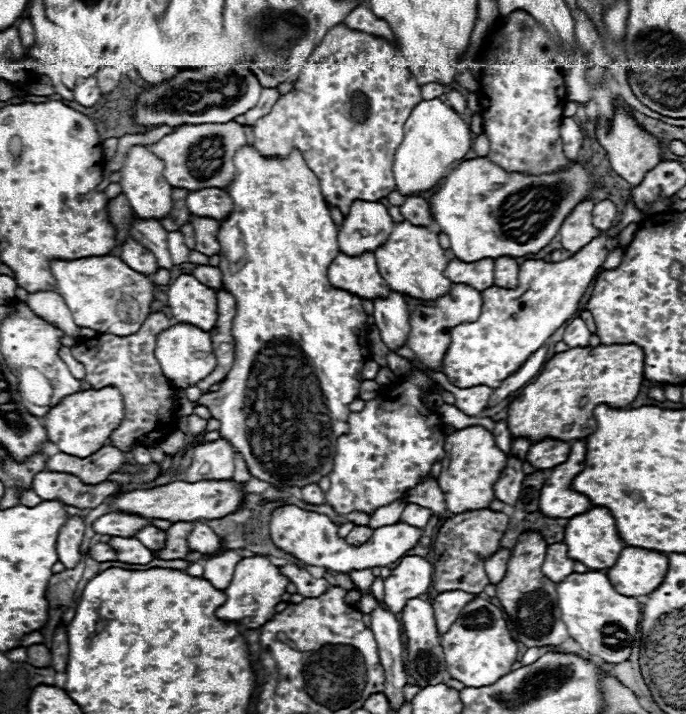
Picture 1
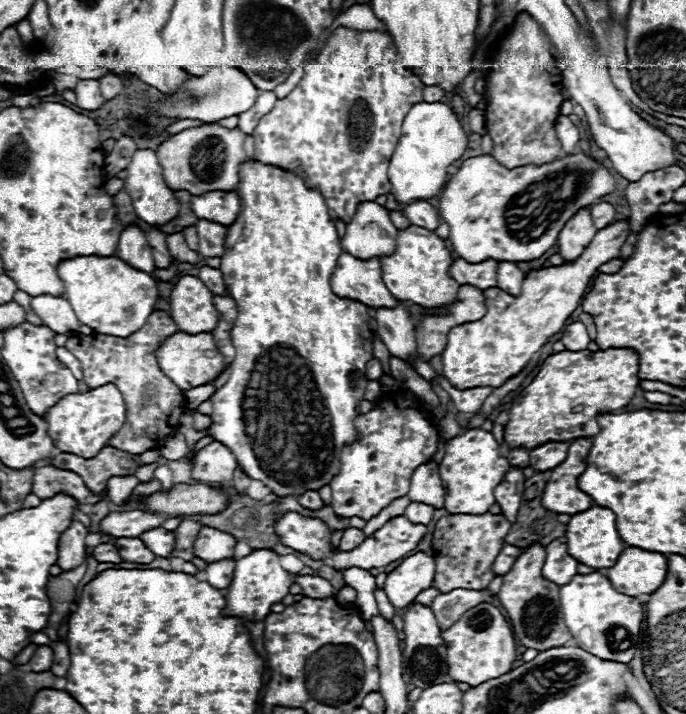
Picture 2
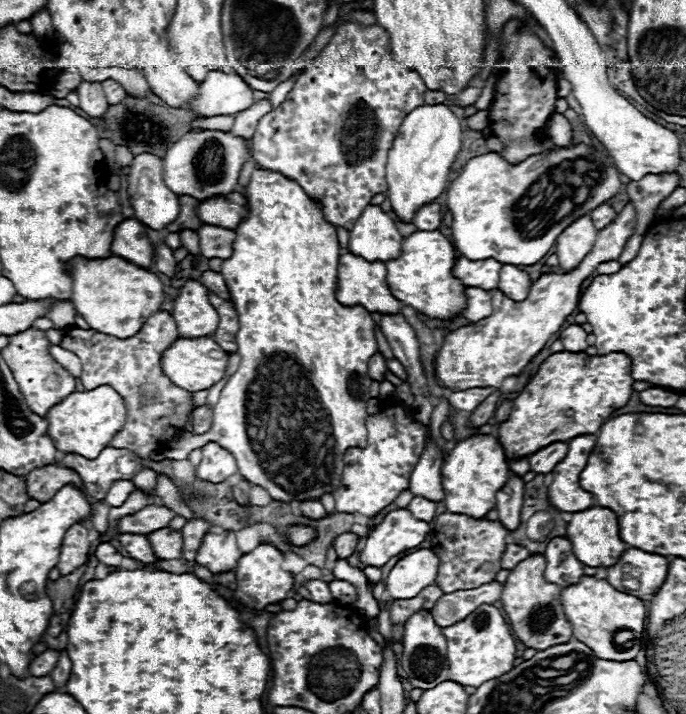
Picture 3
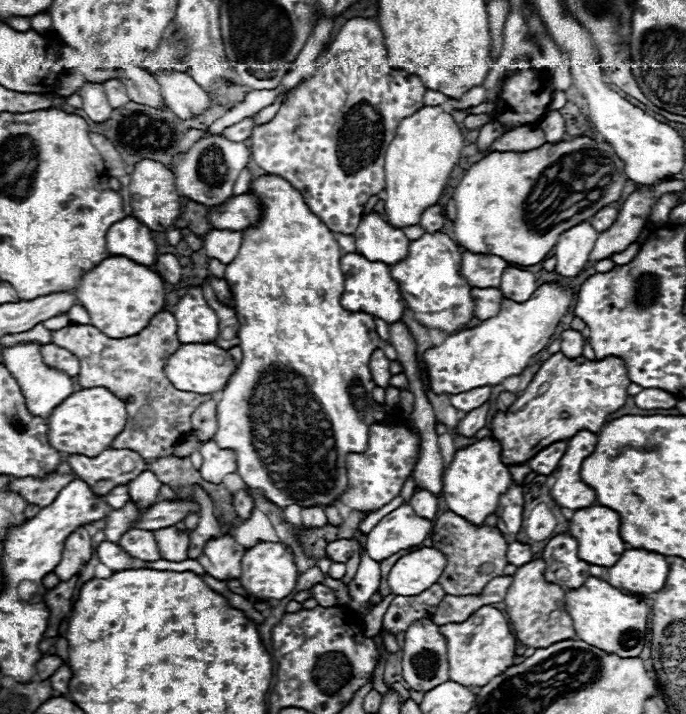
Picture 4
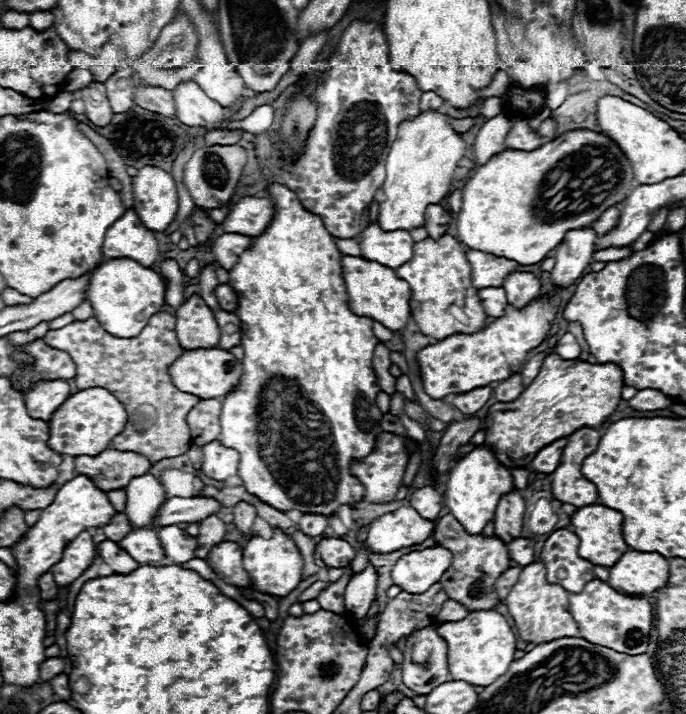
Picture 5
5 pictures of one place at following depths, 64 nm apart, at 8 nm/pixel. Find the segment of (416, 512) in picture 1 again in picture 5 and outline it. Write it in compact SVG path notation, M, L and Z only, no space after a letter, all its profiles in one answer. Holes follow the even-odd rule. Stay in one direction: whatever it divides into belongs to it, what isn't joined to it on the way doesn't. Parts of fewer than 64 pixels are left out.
M424 486L410 496L410 506L426 520L436 520L442 508L442 494L432 486Z

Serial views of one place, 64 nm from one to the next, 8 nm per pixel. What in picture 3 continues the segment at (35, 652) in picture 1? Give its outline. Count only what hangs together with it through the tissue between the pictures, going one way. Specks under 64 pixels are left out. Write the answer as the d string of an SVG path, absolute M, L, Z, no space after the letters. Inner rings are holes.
M44 650L30 662L30 674L50 674L58 662L58 652L56 650Z

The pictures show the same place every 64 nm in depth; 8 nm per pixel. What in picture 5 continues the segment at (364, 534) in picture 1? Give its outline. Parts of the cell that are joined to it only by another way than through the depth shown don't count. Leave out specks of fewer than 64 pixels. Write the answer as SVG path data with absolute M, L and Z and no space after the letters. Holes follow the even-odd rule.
M328 538L328 540L322 540L318 546L316 546L316 554L320 554L320 558L324 560L324 564L328 568L344 568L352 562L352 558L356 556L355 549L346 542L346 540L340 540L340 538Z

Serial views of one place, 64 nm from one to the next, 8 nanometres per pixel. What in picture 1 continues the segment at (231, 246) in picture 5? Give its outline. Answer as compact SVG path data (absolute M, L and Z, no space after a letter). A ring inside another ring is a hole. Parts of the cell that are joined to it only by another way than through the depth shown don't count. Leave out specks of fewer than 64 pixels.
M192 216L190 224L194 228L194 238L196 238L196 252L202 252L206 256L218 254L220 244L216 240L218 232L218 220L214 218L202 218L202 216Z

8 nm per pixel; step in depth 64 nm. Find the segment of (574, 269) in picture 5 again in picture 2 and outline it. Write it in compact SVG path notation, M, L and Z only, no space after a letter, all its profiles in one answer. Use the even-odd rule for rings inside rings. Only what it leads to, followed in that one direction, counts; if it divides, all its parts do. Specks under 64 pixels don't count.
M590 206L580 208L574 214L574 218L566 222L566 226L560 230L560 236L558 236L560 256L564 258L564 262L574 262L582 254L582 250L592 242L596 232L598 228L592 222Z

